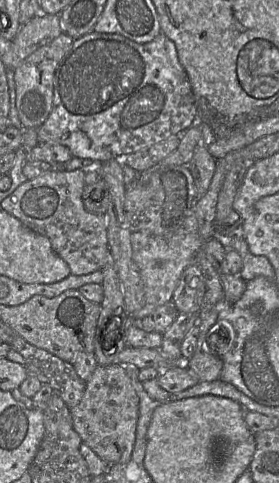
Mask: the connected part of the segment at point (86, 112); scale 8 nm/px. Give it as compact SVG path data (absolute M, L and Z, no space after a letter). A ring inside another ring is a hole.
M90 32L74 39L70 51L59 63L54 76L54 97L53 106L48 118L38 127L39 143L61 144L69 148L73 157L92 159L105 162L110 159L121 159L124 156L150 147L156 143L165 141L171 137L178 137L183 131L196 124L198 111L196 100L192 91L187 74L181 65L176 46L173 41L163 34L156 36L151 42L136 43L120 34Z

